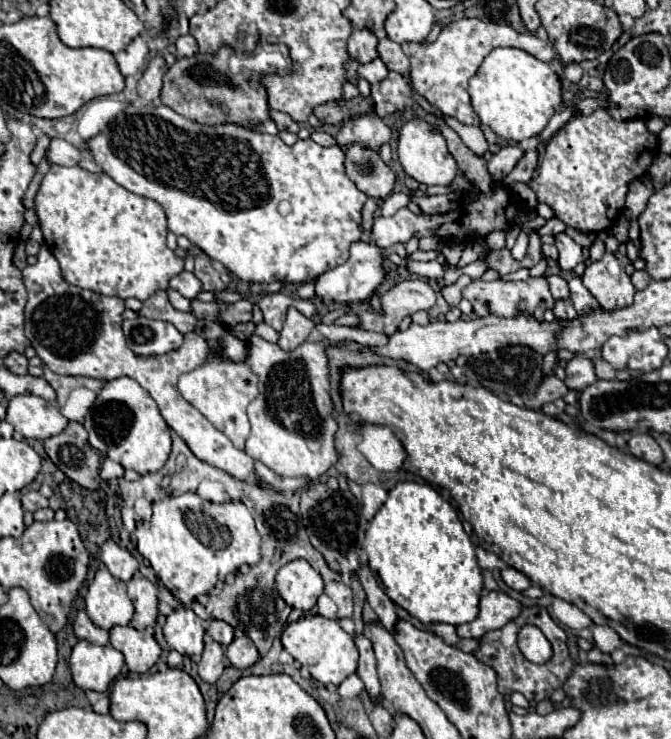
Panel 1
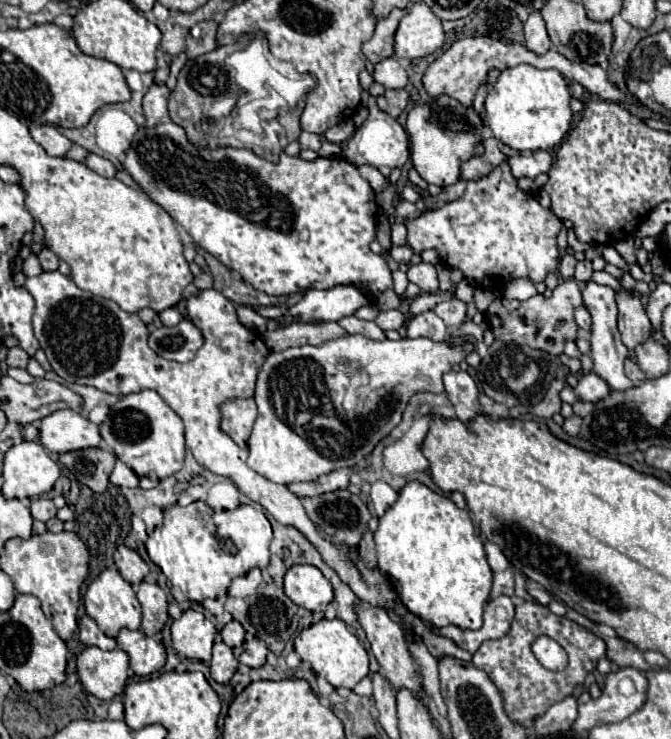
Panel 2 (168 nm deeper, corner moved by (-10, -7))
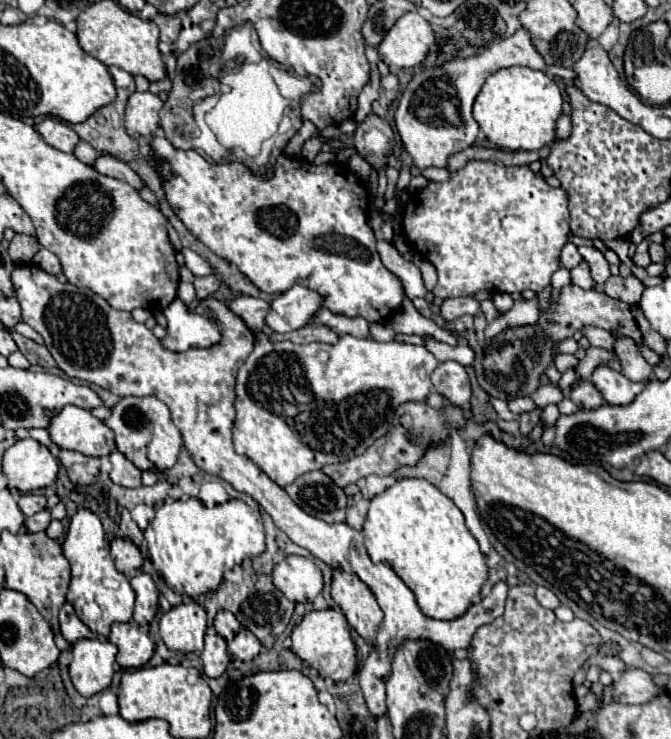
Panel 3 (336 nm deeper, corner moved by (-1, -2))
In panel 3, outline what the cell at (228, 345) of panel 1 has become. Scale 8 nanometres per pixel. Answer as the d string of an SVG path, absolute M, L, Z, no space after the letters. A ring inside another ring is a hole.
M18 265L12 273L12 283L16 287L16 299L22 307L22 319L42 335L44 347L54 357L58 369L62 369L68 377L94 383L120 397L154 395L164 401L172 413L174 425L182 433L184 447L196 467L222 477L236 491L250 495L272 517L274 525L290 537L290 541L308 549L316 559L322 559L332 569L340 567L342 571L352 573L362 583L366 583L366 587L374 593L380 609L384 611L384 621L378 631L376 643L360 671L360 687L374 717L386 711L386 689L382 685L390 677L390 663L394 659L394 647L398 647L398 643L404 643L406 639L430 639L432 643L438 643L446 649L468 649L478 627L492 623L504 613L508 585L500 581L492 587L488 597L472 605L458 619L436 621L432 617L426 617L418 609L414 593L392 571L392 567L370 561L362 533L354 531L346 523L328 525L322 519L306 515L280 485L276 485L264 471L260 471L258 465L254 465L248 457L236 455L230 429L230 425L234 423L234 383L240 365L254 349L254 333L238 315L228 309L226 303L218 301L216 297L206 297L198 301L195 309L190 309L191 312L211 315L218 323L218 329L222 329L222 337L218 343L214 343L214 347L172 353L162 349L154 333L150 333L144 323L134 321L128 311L112 309L106 299L102 299L94 291L78 289L70 283L60 283L54 275L42 271L36 265Z

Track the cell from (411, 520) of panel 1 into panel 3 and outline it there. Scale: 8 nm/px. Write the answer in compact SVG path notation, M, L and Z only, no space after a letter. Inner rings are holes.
M398 479L384 493L370 499L368 517L364 523L364 545L372 561L388 563L394 573L414 593L420 611L432 619L458 619L472 605L472 597L480 593L488 579L486 557L482 555L476 539L464 523L462 511L426 479Z

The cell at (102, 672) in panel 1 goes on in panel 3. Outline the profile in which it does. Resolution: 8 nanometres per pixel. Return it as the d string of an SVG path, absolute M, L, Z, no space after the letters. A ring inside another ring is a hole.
M80 639L74 645L70 679L80 695L92 697L112 683L116 653L108 639Z

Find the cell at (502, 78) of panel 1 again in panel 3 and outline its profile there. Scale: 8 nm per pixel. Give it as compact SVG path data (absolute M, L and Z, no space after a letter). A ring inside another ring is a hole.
M506 67L486 79L474 101L474 119L484 135L500 149L538 151L556 139L556 121L562 115L562 93L544 73L530 67Z

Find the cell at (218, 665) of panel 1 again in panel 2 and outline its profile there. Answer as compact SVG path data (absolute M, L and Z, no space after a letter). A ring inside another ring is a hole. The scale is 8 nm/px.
M217 636L213 644L213 658L211 658L211 678L219 684L227 684L237 670L237 660L233 650Z

